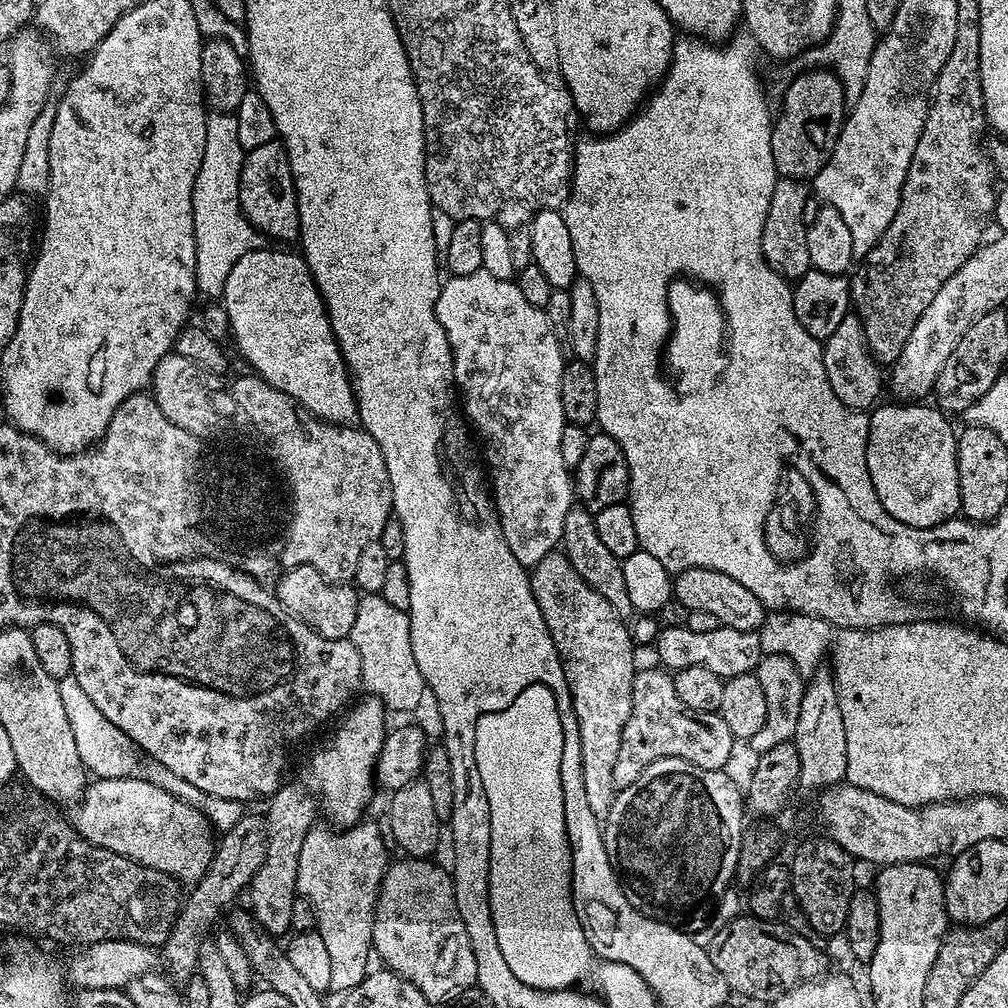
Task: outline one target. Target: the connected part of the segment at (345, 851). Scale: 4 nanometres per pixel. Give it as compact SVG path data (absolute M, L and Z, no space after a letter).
M361 822L343 830L332 826L320 827L314 826L306 834L306 842L302 842L302 854L298 854L296 891L303 899L311 902L316 912L315 931L319 932L322 942L326 942L326 950L330 953L330 989L333 993L343 994L358 986L358 982L362 982L362 978L369 974L368 955L371 957L374 952L372 927L376 917L376 898L380 895L380 883L388 871L390 857L384 845L385 833L382 828L380 833L376 824Z

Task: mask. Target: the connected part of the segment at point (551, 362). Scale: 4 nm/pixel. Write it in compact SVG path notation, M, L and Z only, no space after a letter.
M480 268L474 274L449 275L440 286L436 303L436 317L442 330L446 330L446 338L452 351L454 378L459 399L462 401L463 415L466 417L478 444L478 439L480 439L479 447L482 449L482 460L490 469L490 495L495 503L496 513L502 526L502 538L506 538L506 546L510 546L510 554L514 554L514 558L518 558L518 562L523 568L531 570L538 562L542 562L542 558L557 551L558 545L562 541L562 526L565 526L566 514L574 505L574 476L566 466L566 462L562 462L562 450L560 450L562 430L566 423L562 410L562 374L566 363L565 349L558 342L558 338L554 338L554 330L550 326L548 315L543 308L530 306L530 302L526 302L526 298L522 298L522 290L518 290L516 283L512 280L494 278L494 274L490 274L485 268Z

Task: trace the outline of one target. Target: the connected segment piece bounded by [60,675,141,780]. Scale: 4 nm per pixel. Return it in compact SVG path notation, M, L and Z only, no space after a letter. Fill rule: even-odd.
M70 675L60 681L60 693L62 707L66 709L66 718L70 718L70 727L74 730L74 742L78 742L78 754L82 754L85 769L93 777L102 780L137 775L141 771L140 764L132 757L133 749L130 747L128 736L122 734L118 726L110 723L102 714L102 710L98 710L98 706L90 702L90 698L86 698L86 690L78 686L75 676Z

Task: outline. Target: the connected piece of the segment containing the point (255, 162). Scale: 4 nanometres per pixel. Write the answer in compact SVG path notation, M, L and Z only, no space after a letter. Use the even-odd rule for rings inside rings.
M279 139L266 142L266 146L258 146L246 153L240 175L240 205L244 216L255 226L261 237L299 241L300 219L296 187L288 155Z

